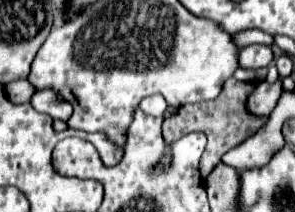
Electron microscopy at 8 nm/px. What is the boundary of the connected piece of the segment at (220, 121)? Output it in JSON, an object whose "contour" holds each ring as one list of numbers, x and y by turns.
{"contour":[[231,77,225,81,223,89,215,101,201,101,201,103,193,103,193,105,183,105,173,117,163,121,165,145,167,147,173,145,179,137,189,135,193,131,205,133,207,135,207,147,205,147,203,157,199,161,199,173,203,179,207,179,207,175,215,169,215,165,221,163,223,153,227,153,231,147,245,141,249,135,253,135,257,129,261,129,267,123,267,117,253,115,247,109,247,97,253,93,255,87,257,87,257,83,253,83,253,81,235,81]]}

